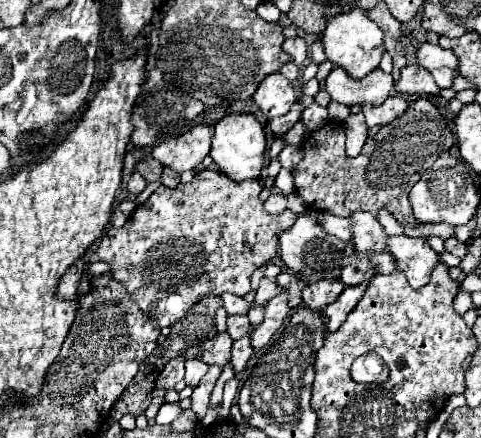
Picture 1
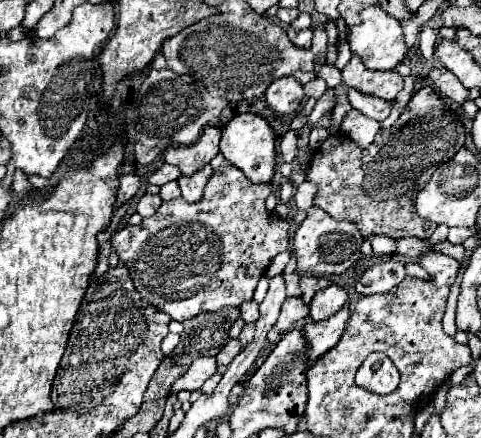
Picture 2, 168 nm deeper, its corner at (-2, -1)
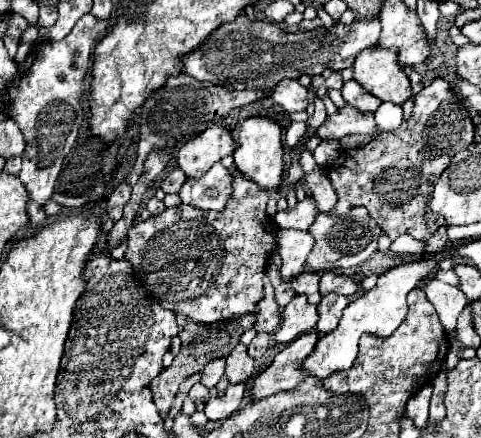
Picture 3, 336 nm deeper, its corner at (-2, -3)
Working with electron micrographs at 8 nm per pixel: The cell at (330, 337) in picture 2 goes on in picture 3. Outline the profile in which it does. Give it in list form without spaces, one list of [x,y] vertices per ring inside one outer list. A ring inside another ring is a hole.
[[[311,330],[305,336],[299,336],[297,340],[287,344],[275,356],[271,366],[255,378],[251,398],[261,400],[261,398],[277,394],[281,390],[291,390],[293,386],[303,382],[309,376],[309,372],[303,368],[303,362],[315,350],[319,338],[321,338],[321,334]]]

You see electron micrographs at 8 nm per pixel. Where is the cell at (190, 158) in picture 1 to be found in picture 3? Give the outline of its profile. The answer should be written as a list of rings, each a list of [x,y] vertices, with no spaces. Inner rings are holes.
[[[209,124],[205,132],[181,146],[177,152],[177,166],[189,178],[199,178],[223,156],[233,154],[233,148],[235,140],[231,132],[221,124]]]

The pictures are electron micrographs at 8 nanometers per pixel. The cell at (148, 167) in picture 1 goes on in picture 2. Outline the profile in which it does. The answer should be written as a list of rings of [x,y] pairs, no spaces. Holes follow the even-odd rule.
[[[163,164],[151,178],[149,178],[149,184],[155,184],[155,186],[163,186],[171,180],[177,180],[181,176],[181,170],[177,166],[171,166],[171,164]]]

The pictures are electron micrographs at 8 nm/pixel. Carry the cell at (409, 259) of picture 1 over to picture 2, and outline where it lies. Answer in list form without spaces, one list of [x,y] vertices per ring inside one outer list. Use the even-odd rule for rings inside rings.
[[[427,254],[419,258],[419,264],[433,276],[433,282],[437,286],[453,286],[457,272],[459,272],[459,260],[445,256],[445,254]]]

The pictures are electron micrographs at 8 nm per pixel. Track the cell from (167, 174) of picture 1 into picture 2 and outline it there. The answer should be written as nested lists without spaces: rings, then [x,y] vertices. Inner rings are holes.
[[[207,164],[201,170],[197,170],[193,176],[181,176],[177,182],[183,192],[183,198],[187,202],[199,202],[205,194],[205,182],[211,178],[211,174],[213,174],[213,168]]]

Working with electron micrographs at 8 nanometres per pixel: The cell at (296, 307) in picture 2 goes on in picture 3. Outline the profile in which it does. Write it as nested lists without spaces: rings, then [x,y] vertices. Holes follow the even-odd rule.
[[[295,294],[293,300],[281,312],[281,324],[277,326],[273,340],[279,344],[289,344],[289,342],[297,340],[297,336],[311,332],[315,328],[317,320],[319,320],[317,306],[307,302],[307,298],[303,294]]]

